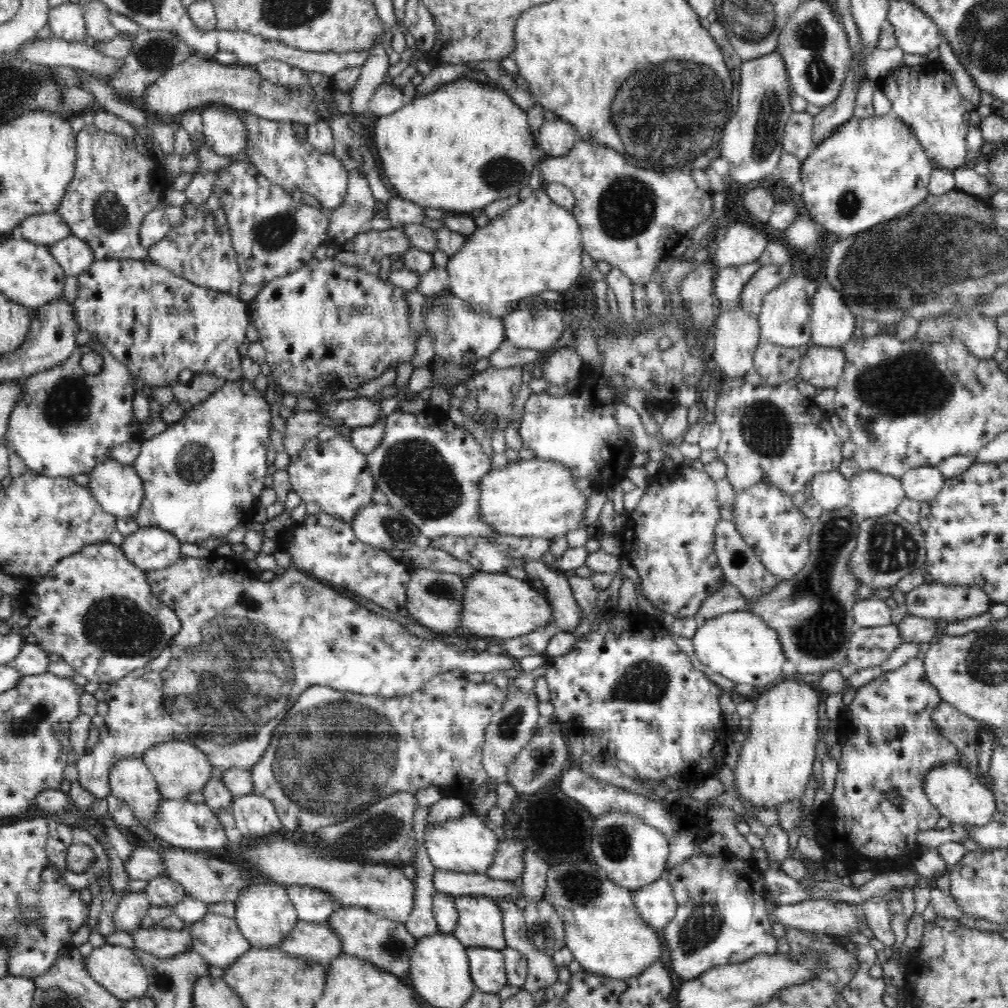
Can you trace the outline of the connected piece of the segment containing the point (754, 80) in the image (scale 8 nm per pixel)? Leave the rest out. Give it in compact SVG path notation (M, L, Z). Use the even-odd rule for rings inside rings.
M777 51L743 62L739 91L736 114L724 125L718 144L719 158L728 162L729 175L740 184L775 178L780 155L784 152L781 143L785 126L793 113L789 101L792 88L788 71Z

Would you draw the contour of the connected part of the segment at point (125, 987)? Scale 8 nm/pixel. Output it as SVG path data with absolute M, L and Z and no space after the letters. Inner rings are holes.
M105 943L92 949L83 966L94 981L122 1002L146 995L148 976L133 949Z

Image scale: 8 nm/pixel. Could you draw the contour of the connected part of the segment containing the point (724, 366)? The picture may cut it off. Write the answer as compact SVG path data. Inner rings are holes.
M740 306L728 311L722 310L715 320L714 334L715 351L713 359L725 378L744 376L747 372L755 370L754 351L756 345L761 341L761 330L756 316Z

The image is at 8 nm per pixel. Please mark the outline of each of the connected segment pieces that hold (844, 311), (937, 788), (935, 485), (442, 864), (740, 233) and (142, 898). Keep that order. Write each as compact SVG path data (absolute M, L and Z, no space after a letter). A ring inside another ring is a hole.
M829 285L817 287L812 299L812 344L842 348L854 334L854 318L855 314L848 308L840 292Z
M946 762L946 764L940 764L940 766L929 770L923 780L923 791L941 816L946 816L953 824L984 826L998 813L992 791L988 790L988 787L979 781L976 774L956 763Z
M919 466L908 469L900 480L906 497L916 502L929 502L934 499L947 482L937 466Z
M472 812L458 818L434 825L424 833L421 843L432 864L440 870L448 870L461 873L484 873L492 864L500 839L484 823L484 818Z
M734 222L722 240L712 260L718 267L740 266L760 258L769 243L766 233L744 222Z
M143 891L126 893L111 914L112 922L117 931L130 931L140 927L142 918L152 906Z

